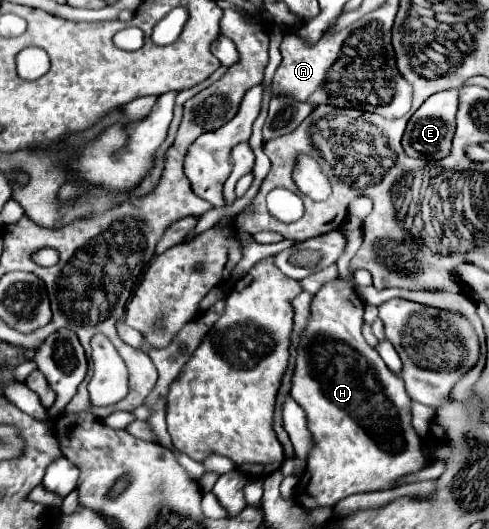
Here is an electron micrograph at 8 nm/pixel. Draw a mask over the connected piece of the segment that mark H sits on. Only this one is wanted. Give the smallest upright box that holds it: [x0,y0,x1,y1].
[291,277,425,507]

